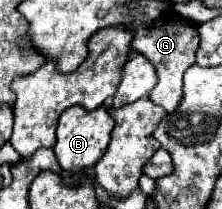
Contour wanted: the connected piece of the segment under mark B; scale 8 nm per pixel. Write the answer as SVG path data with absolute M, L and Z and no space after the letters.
M70 106L62 112L56 128L56 160L60 162L62 170L80 172L84 168L92 168L98 158L102 158L102 150L106 150L110 142L110 132L114 128L114 120L110 118L106 106L98 106L96 110L86 110L84 106Z

